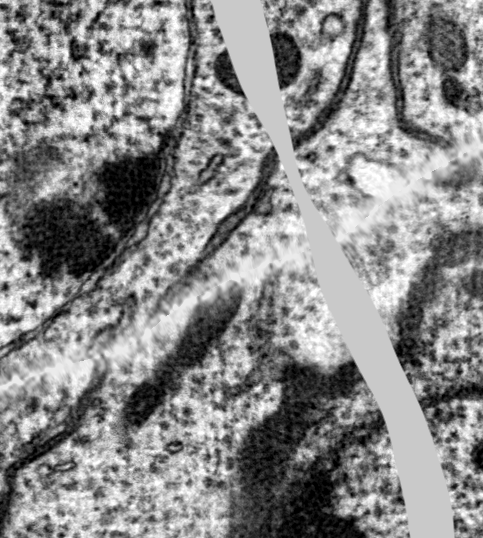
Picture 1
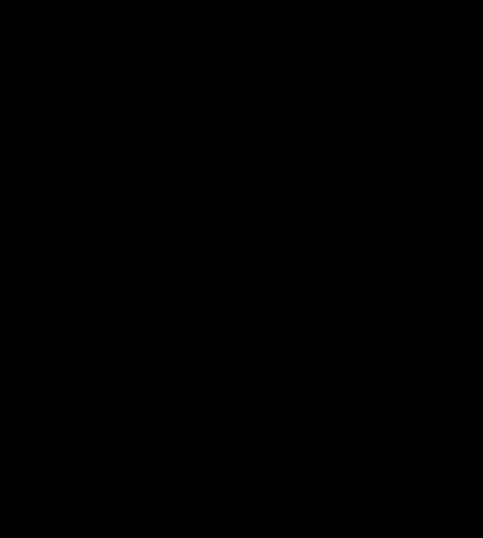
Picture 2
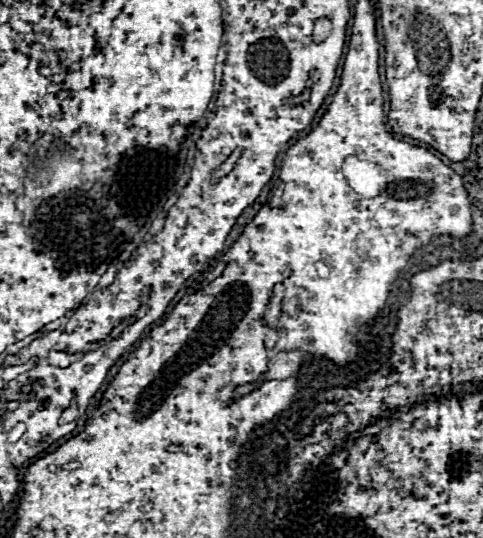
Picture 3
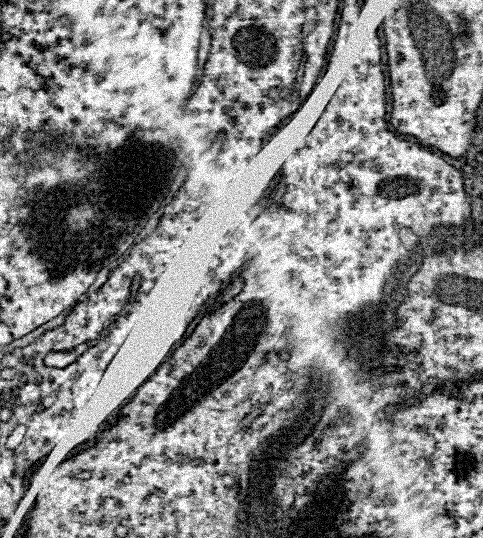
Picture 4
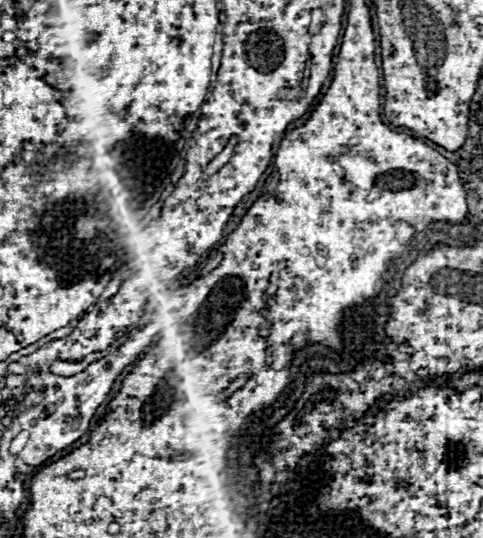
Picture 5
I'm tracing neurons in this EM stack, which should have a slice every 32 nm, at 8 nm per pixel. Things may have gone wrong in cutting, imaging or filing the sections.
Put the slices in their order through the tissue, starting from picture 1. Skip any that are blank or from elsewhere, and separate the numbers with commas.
1, 3, 5, 4

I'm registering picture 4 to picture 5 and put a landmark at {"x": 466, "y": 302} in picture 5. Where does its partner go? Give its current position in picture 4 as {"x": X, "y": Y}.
{"x": 473, "y": 310}

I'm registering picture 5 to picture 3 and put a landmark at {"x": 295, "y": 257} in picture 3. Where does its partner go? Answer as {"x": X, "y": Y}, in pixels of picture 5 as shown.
{"x": 292, "y": 248}

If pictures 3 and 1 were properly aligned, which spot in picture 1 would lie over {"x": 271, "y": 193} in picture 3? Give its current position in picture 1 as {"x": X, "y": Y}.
{"x": 258, "y": 199}

